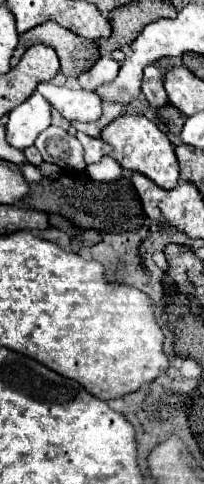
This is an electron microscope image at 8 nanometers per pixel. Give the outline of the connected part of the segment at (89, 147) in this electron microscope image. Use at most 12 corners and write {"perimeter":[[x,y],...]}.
{"perimeter":[[77,132],[85,164],[95,164],[111,152],[101,138]]}

